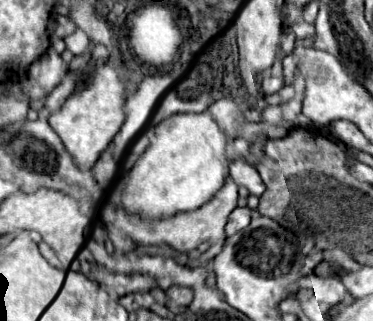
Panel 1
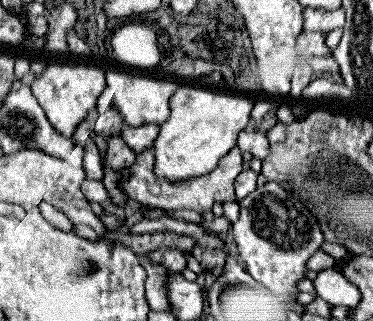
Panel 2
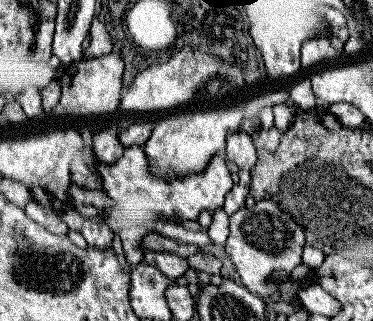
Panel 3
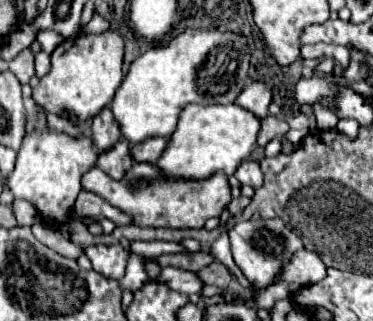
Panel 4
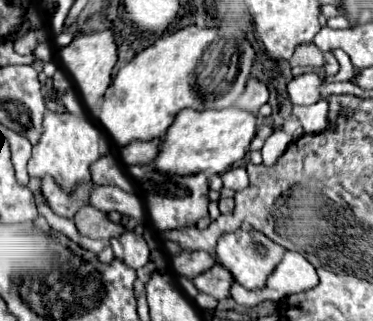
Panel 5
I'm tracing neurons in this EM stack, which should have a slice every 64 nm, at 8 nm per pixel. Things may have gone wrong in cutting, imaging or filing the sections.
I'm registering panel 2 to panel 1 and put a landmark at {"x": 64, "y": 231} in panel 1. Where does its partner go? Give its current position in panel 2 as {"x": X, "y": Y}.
{"x": 60, "y": 186}

